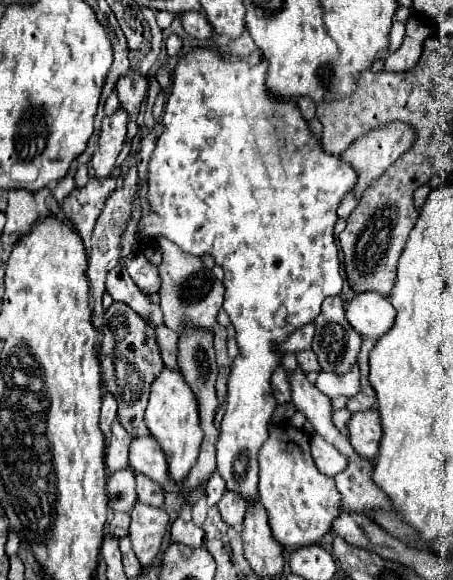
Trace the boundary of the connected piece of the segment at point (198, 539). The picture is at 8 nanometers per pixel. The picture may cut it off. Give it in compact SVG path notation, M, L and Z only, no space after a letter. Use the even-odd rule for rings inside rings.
M183 504L177 520L171 524L171 542L185 544L191 548L199 548L205 544L205 532L203 532L203 528L193 524L189 504Z

